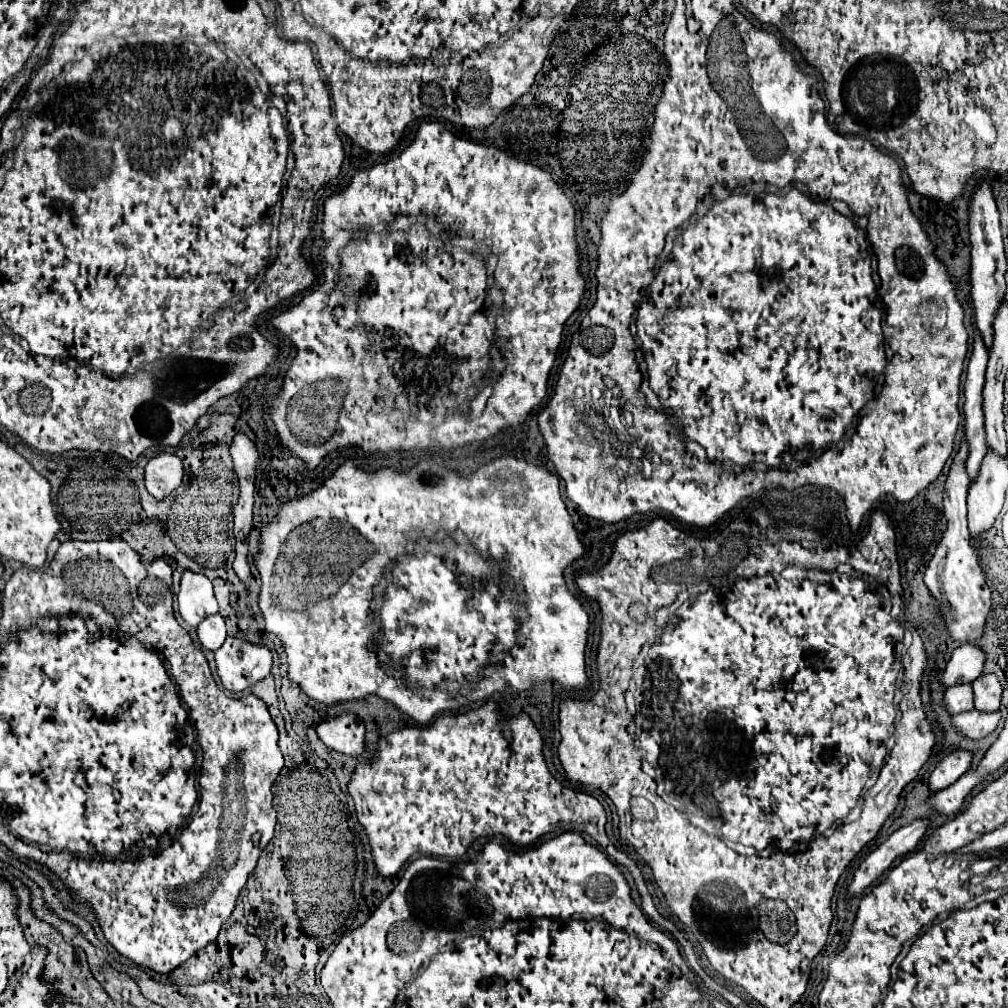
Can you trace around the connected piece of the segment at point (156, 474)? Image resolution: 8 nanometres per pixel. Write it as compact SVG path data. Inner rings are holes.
M161 452L151 458L145 466L145 488L157 500L163 500L175 488L179 488L183 478L183 464L175 454Z

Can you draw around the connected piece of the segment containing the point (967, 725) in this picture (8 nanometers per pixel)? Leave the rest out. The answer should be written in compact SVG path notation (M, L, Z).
M973 708L971 712L963 712L963 714L953 716L955 728L963 736L973 738L973 740L989 736L997 728L999 720L1001 720L1001 712L999 710L995 710L995 712L983 712L983 710L975 710Z

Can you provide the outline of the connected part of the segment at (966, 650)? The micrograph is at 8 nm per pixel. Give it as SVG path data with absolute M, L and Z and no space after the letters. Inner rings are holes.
M961 644L955 648L951 660L947 662L947 668L941 676L941 682L945 686L955 686L955 684L965 684L973 682L983 674L985 668L985 652L975 646L975 644Z

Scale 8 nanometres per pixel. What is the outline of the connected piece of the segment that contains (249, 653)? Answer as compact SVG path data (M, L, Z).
M229 636L225 644L215 650L215 662L223 686L241 692L271 672L273 654L263 644L251 644L243 638Z

